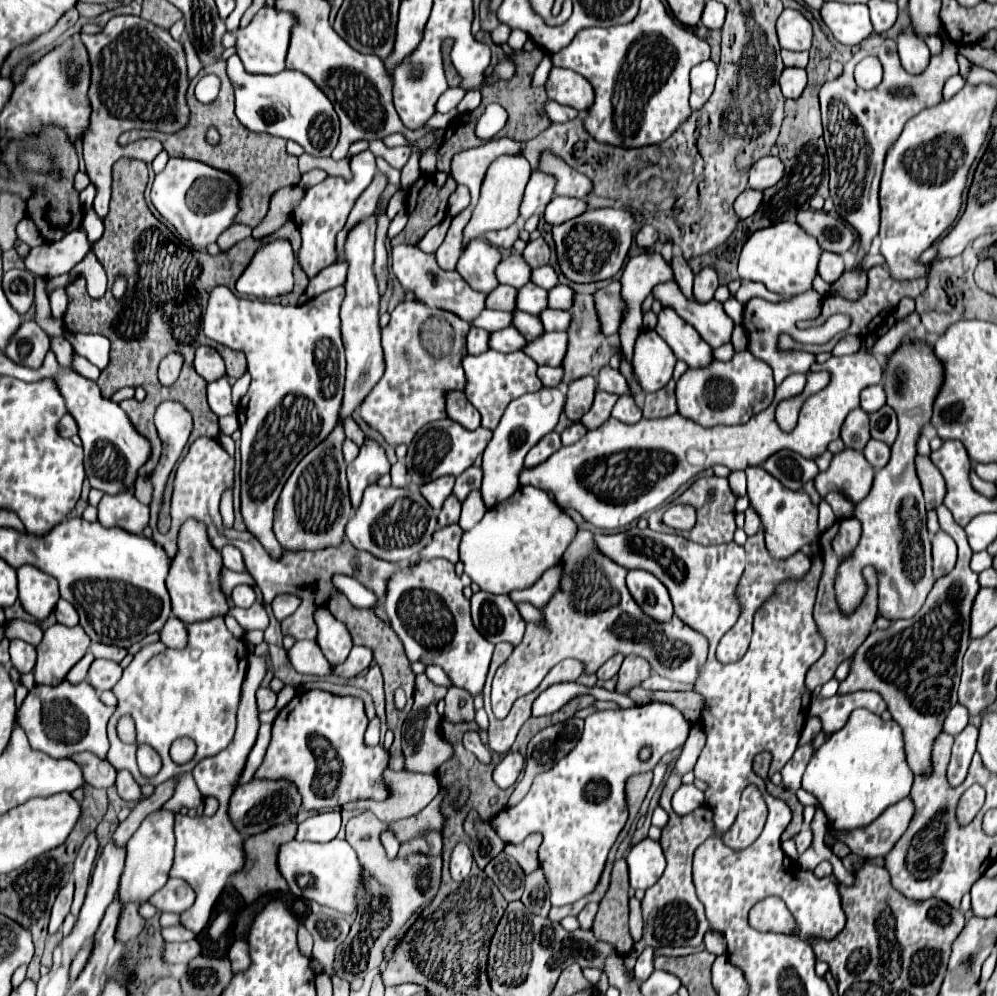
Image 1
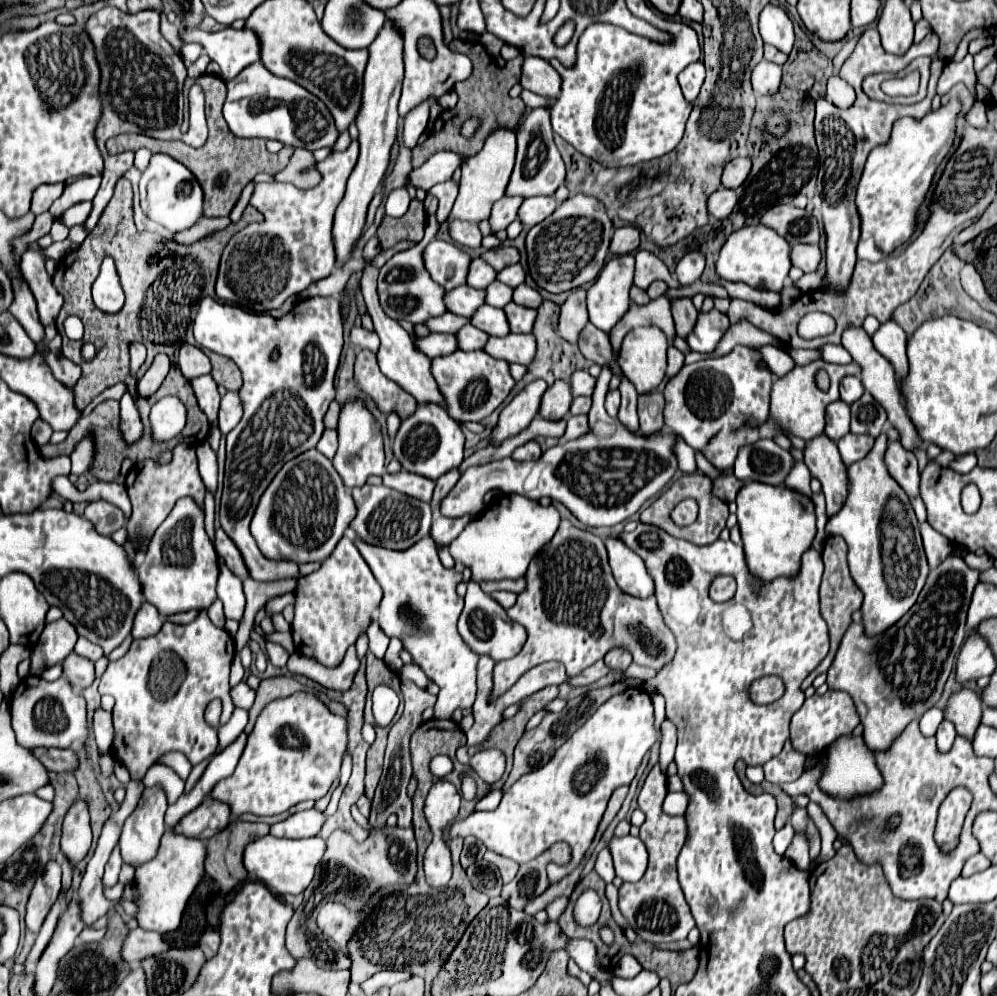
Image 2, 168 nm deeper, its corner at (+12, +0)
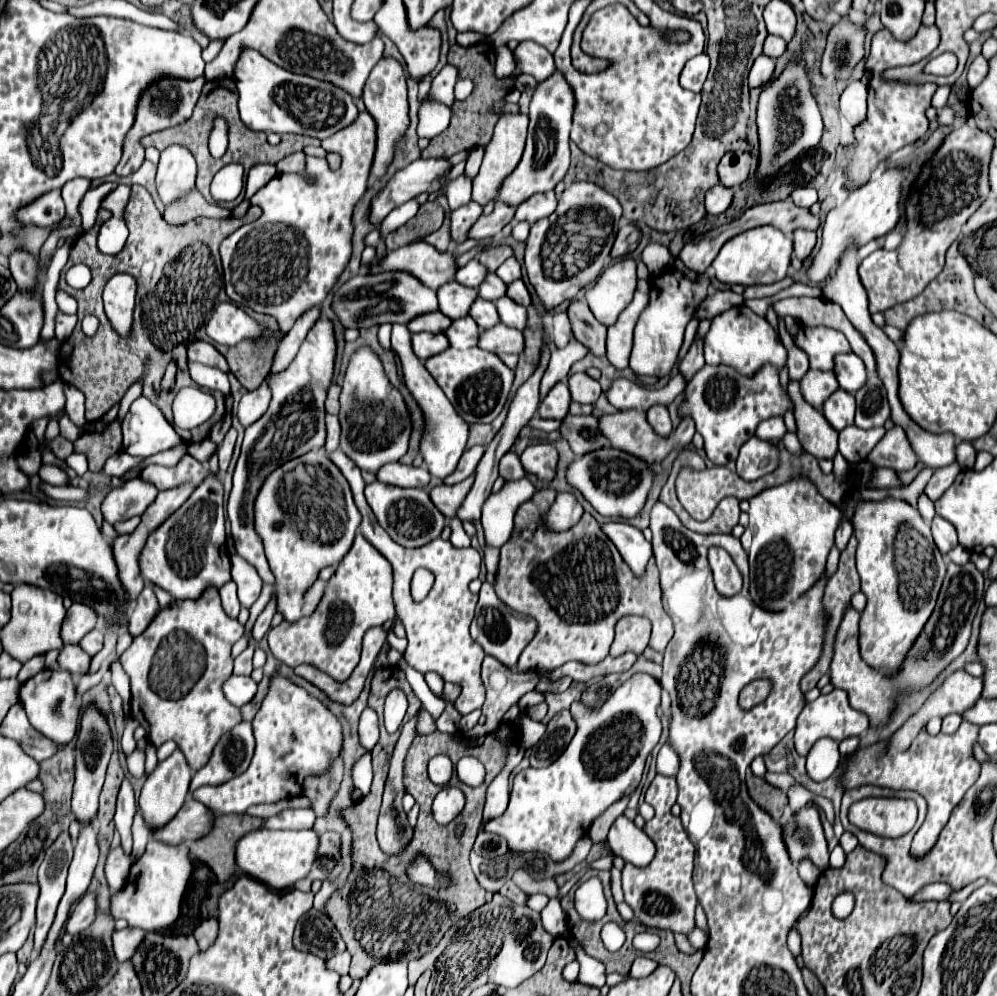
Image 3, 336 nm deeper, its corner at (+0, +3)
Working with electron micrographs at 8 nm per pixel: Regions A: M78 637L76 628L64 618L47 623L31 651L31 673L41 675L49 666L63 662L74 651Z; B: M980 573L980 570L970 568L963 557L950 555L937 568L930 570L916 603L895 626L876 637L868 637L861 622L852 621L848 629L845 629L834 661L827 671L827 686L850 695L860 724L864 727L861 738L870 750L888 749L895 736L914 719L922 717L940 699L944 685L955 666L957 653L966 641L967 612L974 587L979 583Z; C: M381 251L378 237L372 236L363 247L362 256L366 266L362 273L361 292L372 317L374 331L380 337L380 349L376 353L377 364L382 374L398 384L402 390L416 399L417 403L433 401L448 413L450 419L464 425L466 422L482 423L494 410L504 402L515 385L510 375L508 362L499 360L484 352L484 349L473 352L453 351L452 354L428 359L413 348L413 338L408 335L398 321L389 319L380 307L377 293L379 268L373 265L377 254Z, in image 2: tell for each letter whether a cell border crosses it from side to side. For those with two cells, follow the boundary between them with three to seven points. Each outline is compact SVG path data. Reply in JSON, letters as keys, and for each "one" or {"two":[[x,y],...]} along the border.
{"A":"one","B":"one","C":{"two":[[431,359],[430,373],[445,406]]}}

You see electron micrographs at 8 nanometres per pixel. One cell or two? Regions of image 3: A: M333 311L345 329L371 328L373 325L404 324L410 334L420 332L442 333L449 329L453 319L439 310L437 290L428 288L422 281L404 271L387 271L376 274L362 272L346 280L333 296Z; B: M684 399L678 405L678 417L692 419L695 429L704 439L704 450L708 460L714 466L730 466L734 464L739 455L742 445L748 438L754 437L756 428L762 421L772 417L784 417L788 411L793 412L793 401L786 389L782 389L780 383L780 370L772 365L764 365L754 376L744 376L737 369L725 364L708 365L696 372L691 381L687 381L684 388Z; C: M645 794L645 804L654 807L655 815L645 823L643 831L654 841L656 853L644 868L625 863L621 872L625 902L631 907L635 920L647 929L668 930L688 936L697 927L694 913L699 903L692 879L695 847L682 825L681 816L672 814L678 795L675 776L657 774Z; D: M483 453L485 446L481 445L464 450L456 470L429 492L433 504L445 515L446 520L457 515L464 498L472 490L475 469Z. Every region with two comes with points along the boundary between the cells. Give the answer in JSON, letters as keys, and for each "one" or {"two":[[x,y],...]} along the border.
{"A":{"two":[[438,310],[416,316],[407,325]]},"B":"one","C":"one","D":{"two":[[474,474],[472,473],[453,484],[442,483]]}}

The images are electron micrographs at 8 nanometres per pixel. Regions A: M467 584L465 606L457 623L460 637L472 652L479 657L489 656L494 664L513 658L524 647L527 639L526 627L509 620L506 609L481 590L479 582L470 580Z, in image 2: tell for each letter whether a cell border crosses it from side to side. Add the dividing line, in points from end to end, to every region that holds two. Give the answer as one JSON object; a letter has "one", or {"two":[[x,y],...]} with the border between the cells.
{"A":"one"}

